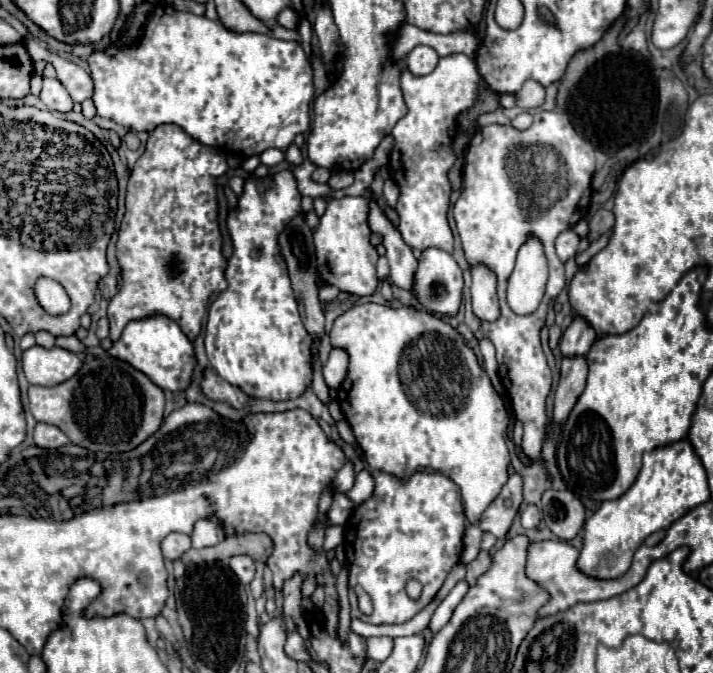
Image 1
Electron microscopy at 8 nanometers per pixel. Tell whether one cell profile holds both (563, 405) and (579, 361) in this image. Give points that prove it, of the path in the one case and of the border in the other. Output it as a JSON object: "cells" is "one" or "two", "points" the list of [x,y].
{"cells":"one","points":[[567,383]]}

